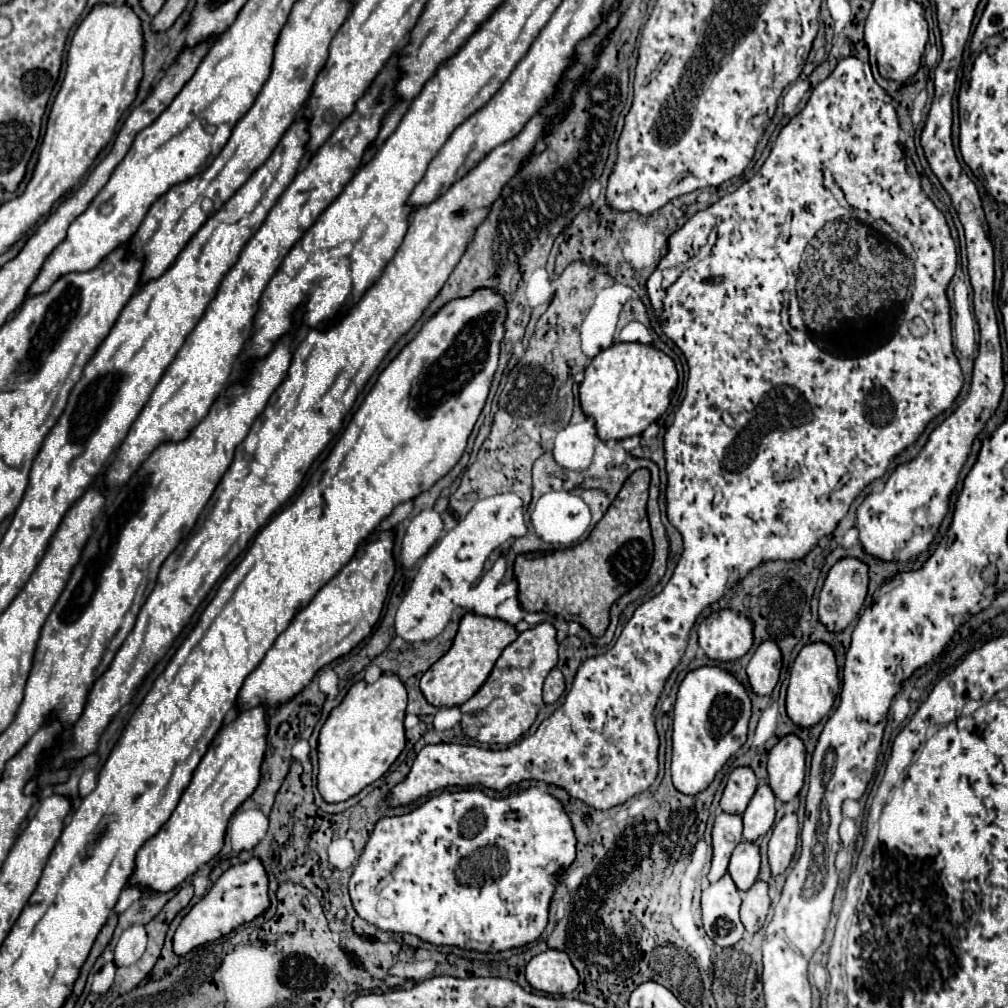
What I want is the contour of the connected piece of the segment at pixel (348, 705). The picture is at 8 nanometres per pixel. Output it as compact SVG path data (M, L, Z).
M382 674L376 682L350 686L342 702L330 712L318 736L318 792L324 802L344 802L378 780L406 746L404 712L406 690L396 674Z

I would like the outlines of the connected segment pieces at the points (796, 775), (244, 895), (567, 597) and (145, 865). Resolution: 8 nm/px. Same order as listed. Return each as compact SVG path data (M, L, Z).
M788 734L768 754L768 786L778 800L790 802L804 784L804 772L804 744L794 734Z
M252 858L244 864L236 864L228 868L216 884L210 888L210 892L192 906L192 910L182 918L178 924L174 938L172 938L172 950L176 956L188 954L192 948L202 946L206 942L218 940L224 934L230 934L234 928L238 928L244 922L254 920L270 906L268 898L268 876L264 872L264 866L258 858Z
M638 468L628 476L616 500L604 514L604 518L596 524L590 536L564 550L542 552L542 554L522 554L514 562L514 576L518 582L518 602L526 612L550 612L560 614L566 622L578 622L592 636L602 636L610 622L610 606L628 590L636 588L650 570L652 564L652 536L646 516L646 500L648 500L648 484L650 472L646 468Z
M264 708L240 712L232 724L226 724L216 734L168 822L138 850L134 872L128 878L130 886L140 886L148 892L170 892L222 850L230 816L256 790L256 778L260 778L260 758L264 758L266 746L264 716Z

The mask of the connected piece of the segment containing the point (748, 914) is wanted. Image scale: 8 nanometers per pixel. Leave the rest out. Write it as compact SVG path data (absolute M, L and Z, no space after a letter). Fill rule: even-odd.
M756 880L754 886L742 894L742 906L740 906L740 920L748 934L754 934L762 928L768 908L770 908L768 886L762 880Z

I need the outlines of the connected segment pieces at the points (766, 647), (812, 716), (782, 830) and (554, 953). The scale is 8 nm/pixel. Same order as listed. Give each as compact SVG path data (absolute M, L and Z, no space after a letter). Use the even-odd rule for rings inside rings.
M762 642L754 652L750 664L746 666L748 682L754 694L768 696L780 676L782 668L782 654L774 642Z
M814 642L804 646L790 668L790 680L788 680L788 692L786 692L788 718L800 728L814 726L832 710L838 688L840 688L838 666L830 646L826 646L824 642Z
M786 814L778 824L774 824L768 842L768 862L770 862L772 876L786 872L796 850L796 840L798 840L796 814Z
M546 950L526 964L526 980L534 990L546 994L572 994L578 984L578 972L570 958L560 950Z

